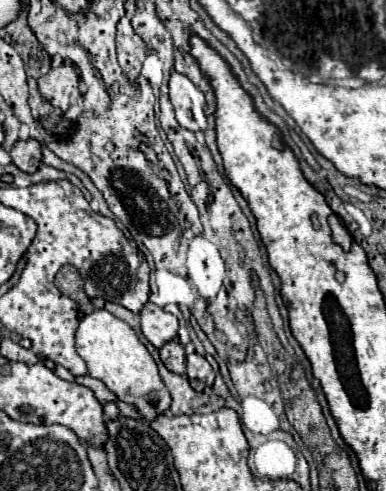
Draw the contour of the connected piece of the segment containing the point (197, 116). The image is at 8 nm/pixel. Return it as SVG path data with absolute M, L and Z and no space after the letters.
M172 71L170 77L170 101L174 105L176 121L180 123L180 127L194 133L206 131L208 121L204 93L200 93L200 89L196 89L196 85L188 77L176 71Z

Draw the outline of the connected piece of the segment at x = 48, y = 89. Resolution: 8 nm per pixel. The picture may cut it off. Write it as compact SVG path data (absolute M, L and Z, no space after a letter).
M62 63L60 67L50 69L44 77L38 79L38 89L54 107L66 111L82 99L80 79L70 63Z

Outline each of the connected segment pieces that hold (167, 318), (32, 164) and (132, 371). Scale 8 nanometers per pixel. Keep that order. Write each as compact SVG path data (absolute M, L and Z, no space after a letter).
M146 303L140 311L140 323L144 337L156 347L162 349L168 341L176 339L178 335L178 319L172 313L166 313L154 303Z
M34 139L16 141L16 145L10 151L12 163L24 173L34 173L40 167L40 161L42 161L42 151L40 149L42 149L42 145Z
M92 311L84 315L76 331L76 349L88 365L88 375L100 379L118 399L132 403L146 421L152 421L170 407L168 389L158 375L152 355L140 343L134 329L122 319L108 311Z

